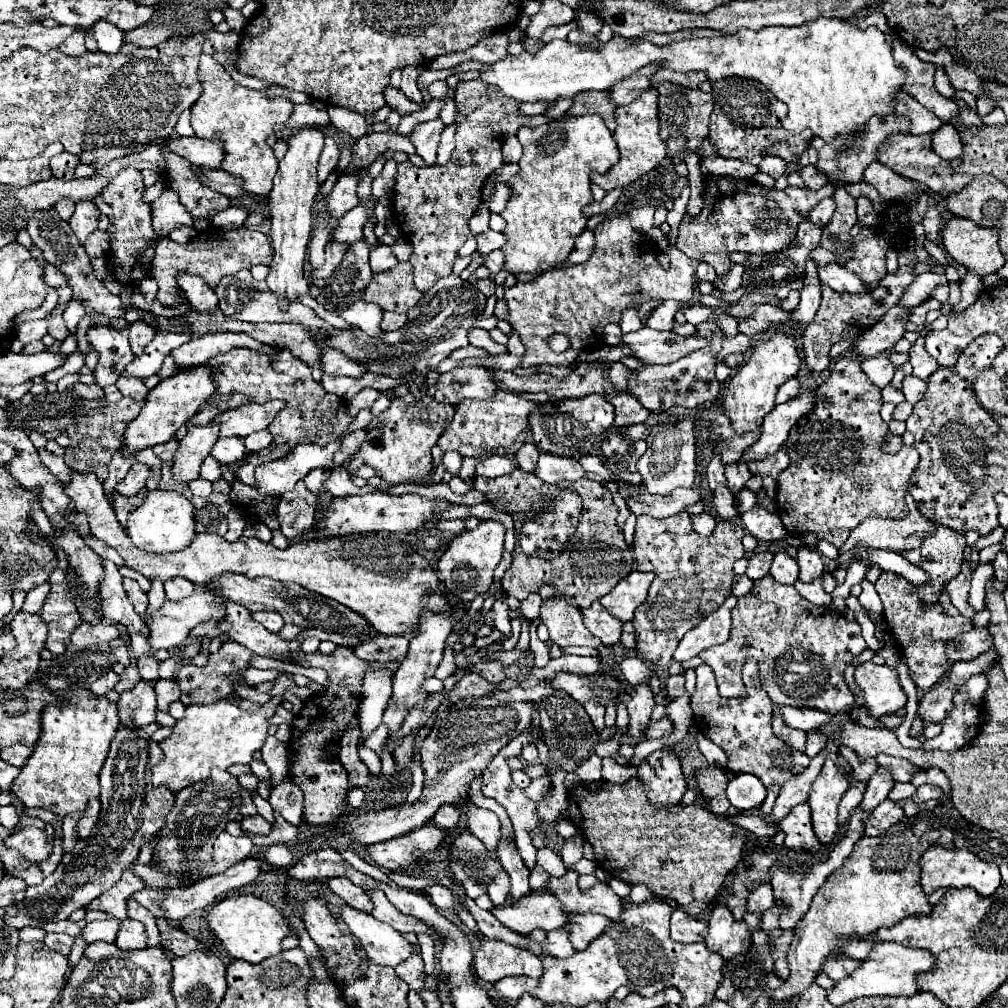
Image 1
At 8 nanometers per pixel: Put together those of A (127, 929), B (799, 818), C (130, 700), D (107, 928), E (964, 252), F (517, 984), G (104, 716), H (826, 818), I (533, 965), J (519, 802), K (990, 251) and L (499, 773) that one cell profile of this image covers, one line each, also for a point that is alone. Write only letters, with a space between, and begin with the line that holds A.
A
B
C
D
E K
F
G
H
I
J L

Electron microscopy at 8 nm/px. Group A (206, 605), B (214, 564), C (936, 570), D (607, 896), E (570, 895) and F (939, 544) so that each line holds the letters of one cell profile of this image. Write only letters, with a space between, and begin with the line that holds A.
A
B
C F
D E

